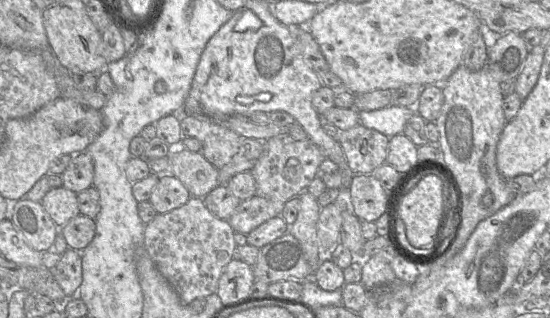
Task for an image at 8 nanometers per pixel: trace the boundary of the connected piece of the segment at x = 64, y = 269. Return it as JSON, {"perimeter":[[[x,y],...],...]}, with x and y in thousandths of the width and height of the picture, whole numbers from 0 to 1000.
{"perimeter":[[[124,780],[95,846],[95,865],[122,937],[140,934],[149,890],[147,789]]]}

